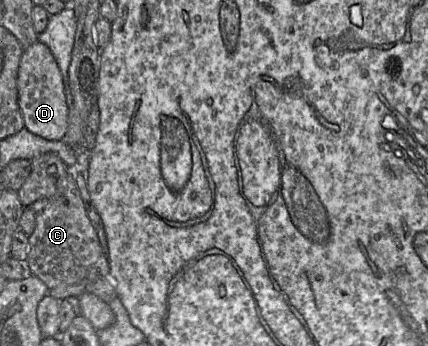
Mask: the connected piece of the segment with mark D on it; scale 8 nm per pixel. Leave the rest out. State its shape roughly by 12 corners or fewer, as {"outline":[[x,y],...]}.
{"outline":[[48,46],[23,51],[17,75],[25,128],[63,140],[68,105]]}

